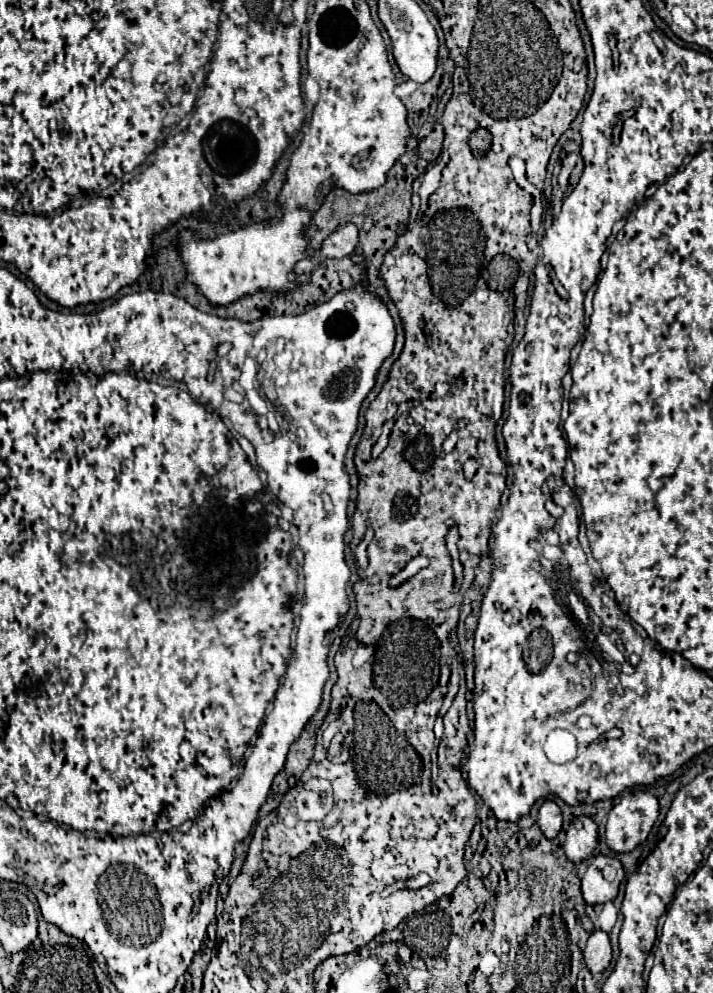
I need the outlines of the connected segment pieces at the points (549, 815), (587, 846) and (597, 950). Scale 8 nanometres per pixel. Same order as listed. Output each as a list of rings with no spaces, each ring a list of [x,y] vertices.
[[[545,802],[539,808],[539,820],[537,820],[541,832],[545,834],[545,838],[555,838],[561,830],[563,818],[561,818],[561,810],[555,802]]]
[[[589,816],[573,818],[563,850],[571,862],[583,862],[593,856],[597,848],[597,824]]]
[[[595,930],[589,936],[587,946],[583,950],[583,958],[585,958],[585,964],[591,970],[591,974],[603,972],[611,964],[611,944],[609,944],[607,932]]]

